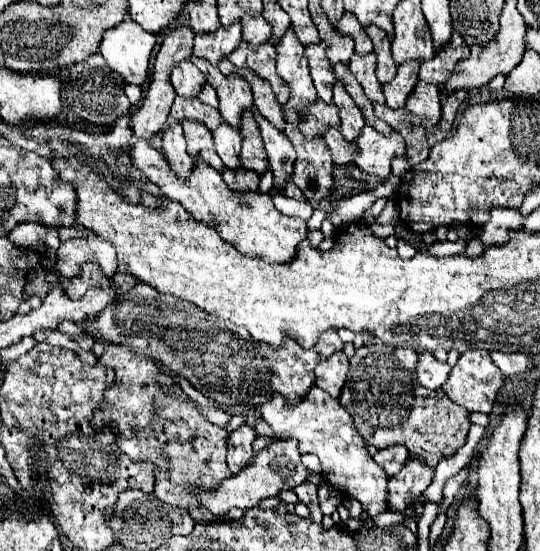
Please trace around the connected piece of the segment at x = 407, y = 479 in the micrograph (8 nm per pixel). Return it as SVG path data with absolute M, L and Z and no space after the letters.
M406 461L404 469L398 471L388 483L388 505L396 511L404 511L412 505L432 483L432 469L426 469L424 461Z

